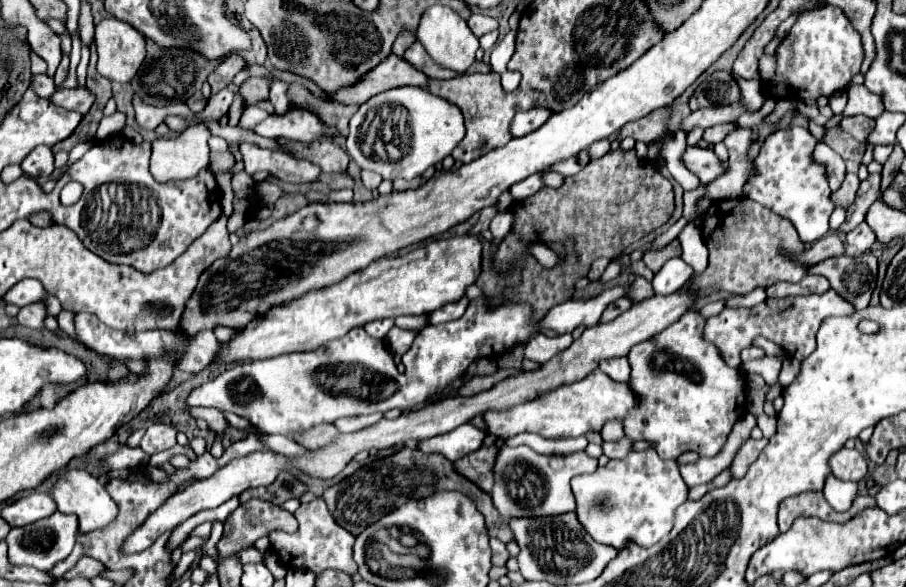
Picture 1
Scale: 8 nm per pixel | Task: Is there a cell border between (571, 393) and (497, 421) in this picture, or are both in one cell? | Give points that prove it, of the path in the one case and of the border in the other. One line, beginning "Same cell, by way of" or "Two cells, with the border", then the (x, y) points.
Same cell, by way of (536, 417)

